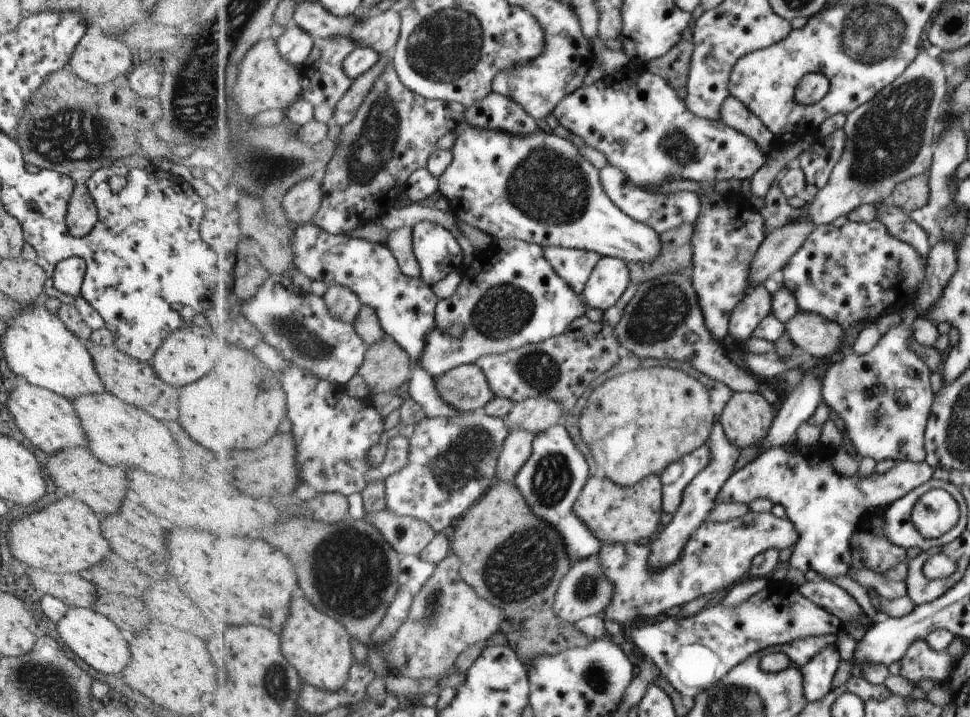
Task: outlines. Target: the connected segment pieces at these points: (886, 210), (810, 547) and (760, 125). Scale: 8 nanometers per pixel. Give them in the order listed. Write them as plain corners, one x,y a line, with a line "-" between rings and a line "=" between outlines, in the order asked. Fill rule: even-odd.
881,202
877,206
878,220
884,224
889,234
899,238
905,244
912,245
926,260
928,250
931,247
926,232
918,224
915,224
907,213
904,213
895,205
887,206
=
769,449
731,475
716,498
716,506
719,502
751,504
757,498
767,498
773,505
780,504
785,508
787,518
793,521
795,528
800,532
799,540
794,545
789,559
792,568
802,570
804,573
807,570
814,570
823,578
835,578
849,572
853,562
852,536
860,524
861,516
876,508
886,508
916,486
927,482
931,479
932,470
933,468
923,461
918,463
894,461
893,466
882,474
874,472
864,477
858,471
852,477
845,477
833,468
829,456
815,454
815,458
813,455
809,455
809,458
797,458
795,454
787,454
785,450
=
733,94
729,95
729,98
725,101
721,109
721,116
726,125
756,140
766,153
772,150
771,142
776,136
765,126
764,121
751,112
750,108

